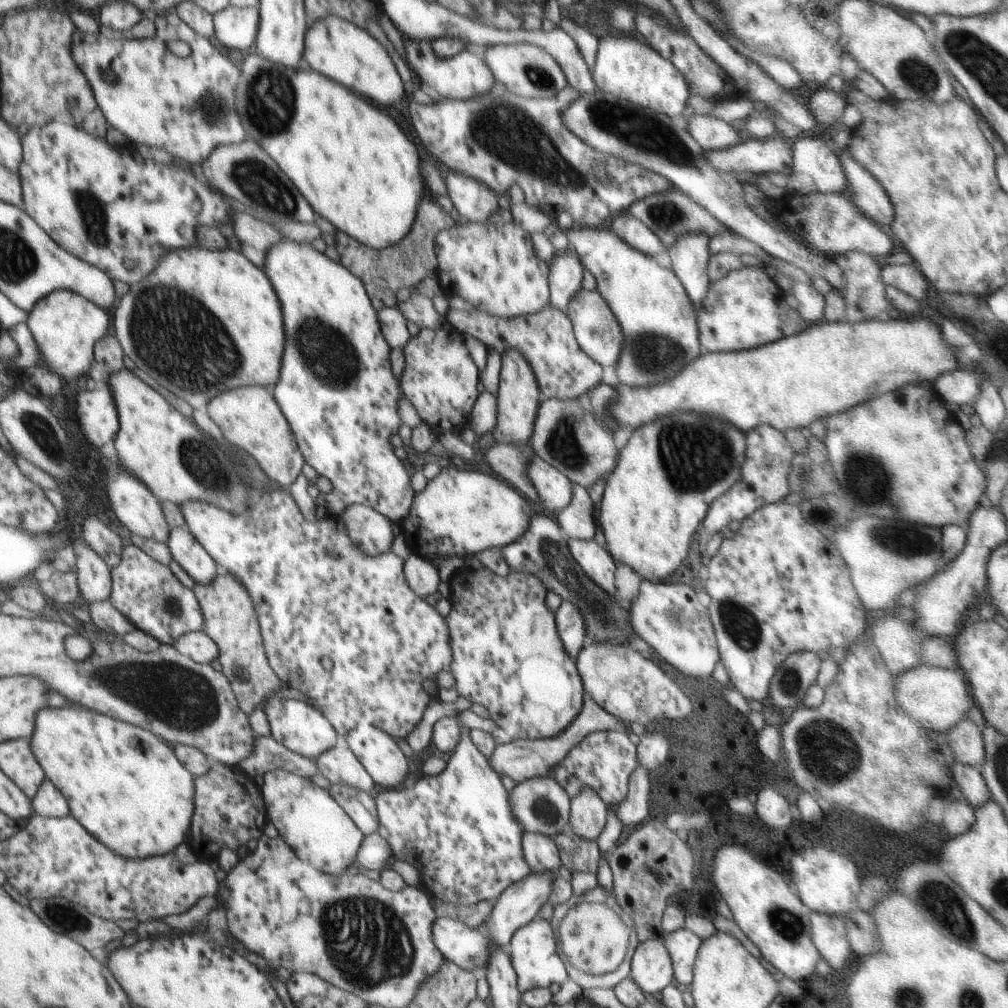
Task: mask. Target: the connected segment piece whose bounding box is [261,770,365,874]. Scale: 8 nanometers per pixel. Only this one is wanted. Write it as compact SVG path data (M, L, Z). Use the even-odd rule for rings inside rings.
M286 770L268 772L261 789L268 808L268 820L275 824L281 837L297 848L297 854L305 862L311 862L319 870L337 874L355 862L365 834L327 789L323 790L310 779Z

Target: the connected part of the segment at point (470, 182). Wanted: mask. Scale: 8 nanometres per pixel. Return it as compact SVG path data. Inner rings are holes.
M443 171L443 180L447 196L459 216L465 217L467 222L482 223L497 208L497 198L493 192L473 177Z

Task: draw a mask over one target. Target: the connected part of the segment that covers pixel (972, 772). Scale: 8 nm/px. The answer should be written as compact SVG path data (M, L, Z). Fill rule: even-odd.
M954 761L949 767L955 787L960 790L962 798L965 798L973 808L990 800L990 792L978 768L957 761Z

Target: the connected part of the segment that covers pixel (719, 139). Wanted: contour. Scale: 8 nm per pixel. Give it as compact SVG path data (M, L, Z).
M688 112L682 118L685 128L692 134L693 140L707 152L721 150L737 144L737 132L726 122L712 115L696 115Z

